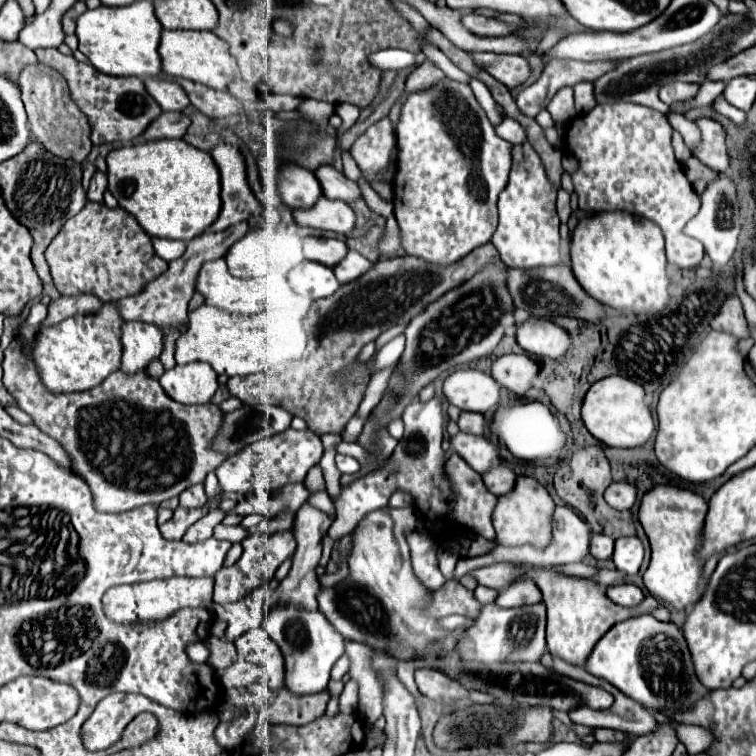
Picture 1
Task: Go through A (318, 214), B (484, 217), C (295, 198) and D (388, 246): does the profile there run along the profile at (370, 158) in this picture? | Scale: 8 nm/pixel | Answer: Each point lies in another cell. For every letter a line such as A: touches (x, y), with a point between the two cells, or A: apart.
A: apart
B: touches (395, 138)
C: apart
D: apart

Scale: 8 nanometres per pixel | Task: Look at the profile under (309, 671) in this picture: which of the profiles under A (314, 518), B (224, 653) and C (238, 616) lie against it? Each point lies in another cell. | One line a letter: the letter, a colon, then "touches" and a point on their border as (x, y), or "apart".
A: touches (300, 608)
B: apart
C: touches (264, 614)

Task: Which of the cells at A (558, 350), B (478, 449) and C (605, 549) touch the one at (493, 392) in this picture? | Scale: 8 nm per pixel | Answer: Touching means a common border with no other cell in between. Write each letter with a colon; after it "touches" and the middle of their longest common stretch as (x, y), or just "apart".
A: apart
B: apart
C: apart

